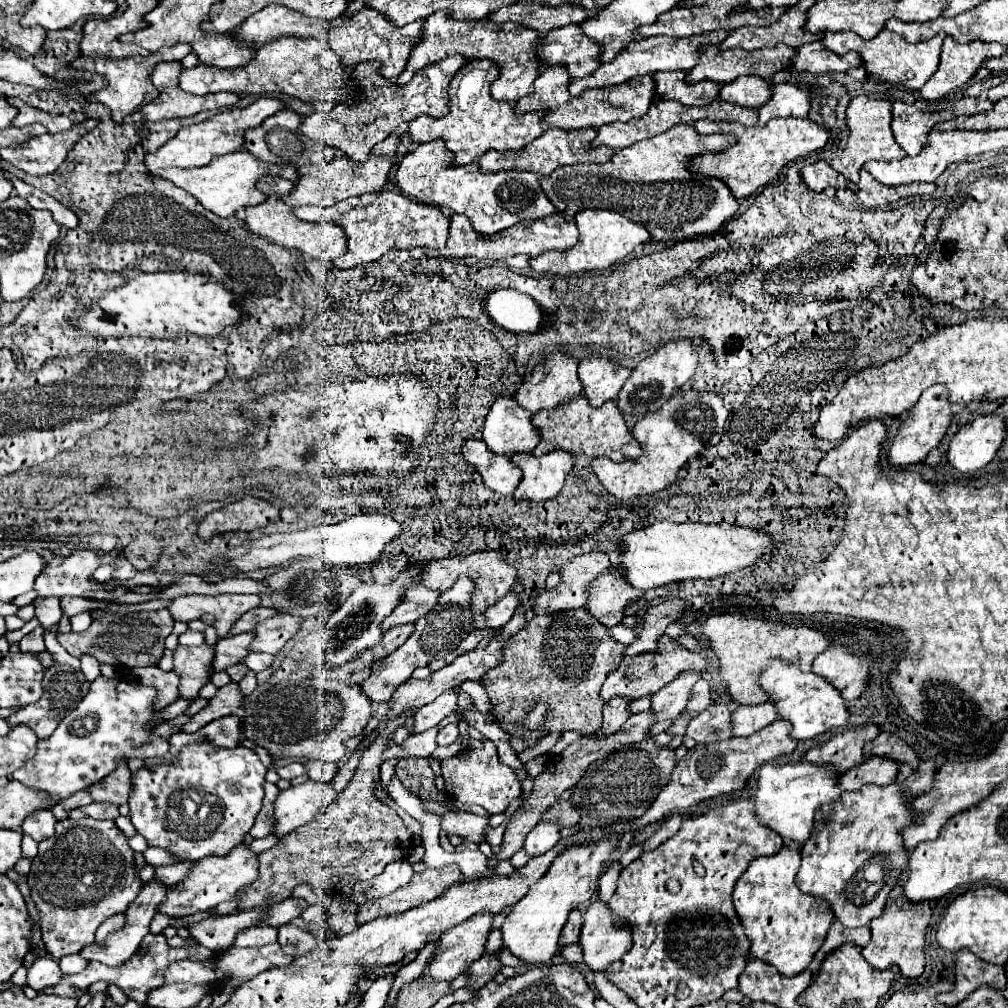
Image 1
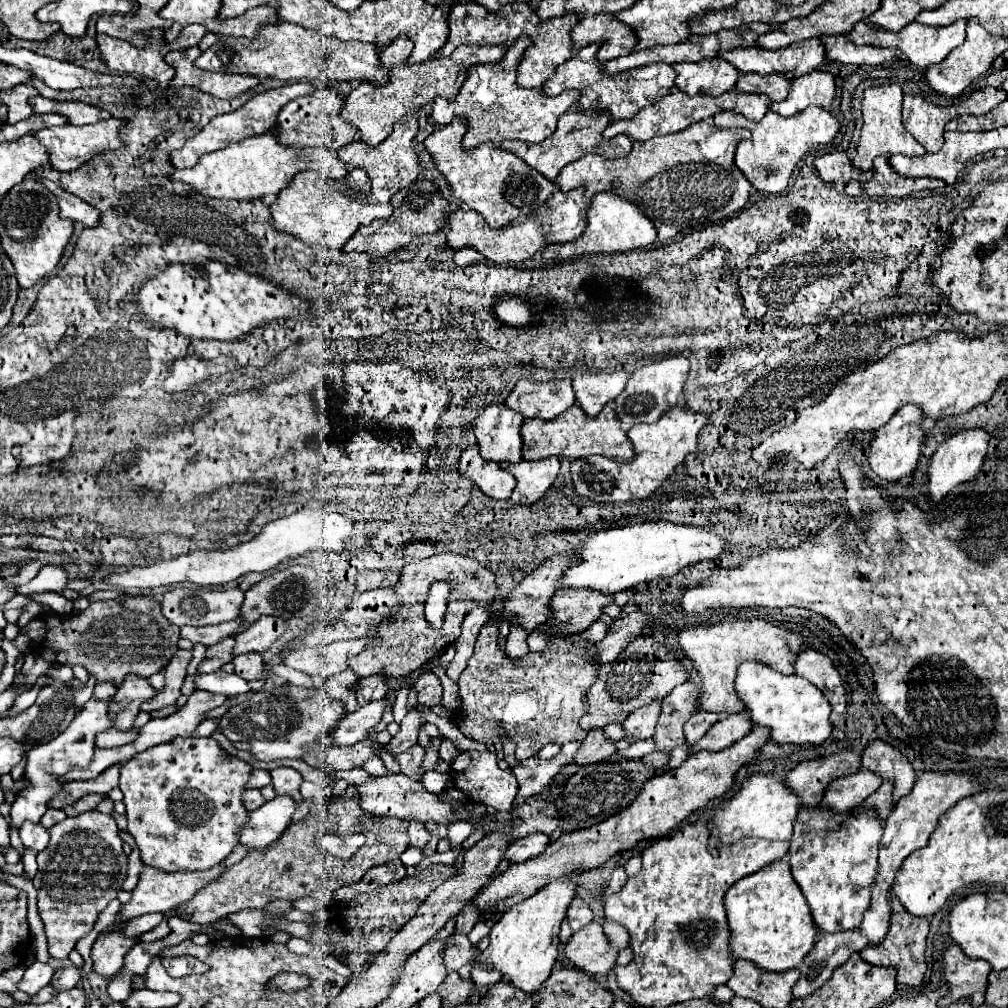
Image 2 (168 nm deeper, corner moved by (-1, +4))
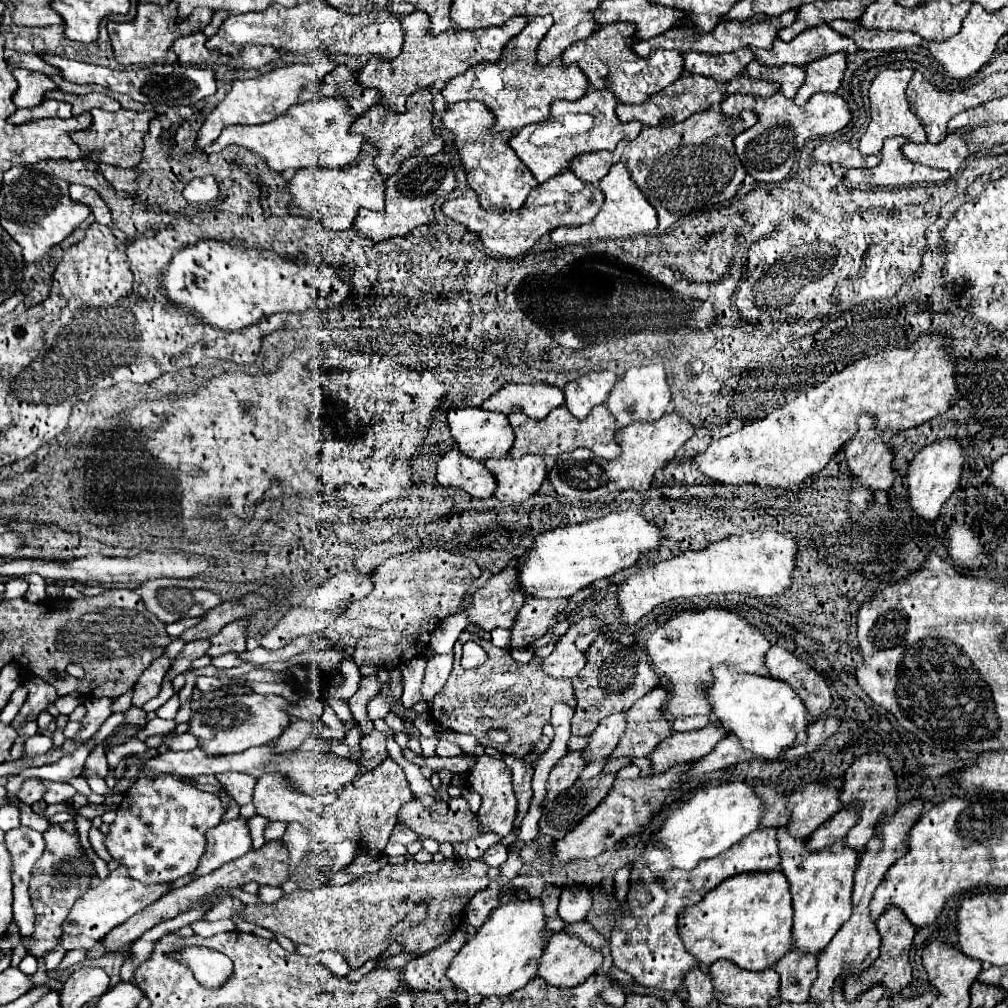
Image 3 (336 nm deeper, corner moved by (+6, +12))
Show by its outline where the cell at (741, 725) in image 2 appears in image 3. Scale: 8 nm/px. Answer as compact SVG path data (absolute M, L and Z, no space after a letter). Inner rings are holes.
M707 726L703 730L695 730L695 732L675 732L669 738L665 738L647 758L651 760L651 770L649 774L663 774L673 766L679 764L689 764L689 762L697 762L703 756L707 756L715 744L725 738L727 734L721 734L721 730L717 730L717 726Z

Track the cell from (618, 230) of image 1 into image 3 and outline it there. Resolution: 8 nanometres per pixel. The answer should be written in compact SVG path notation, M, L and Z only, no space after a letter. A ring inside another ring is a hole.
M623 162L615 164L605 178L599 182L605 202L601 212L587 224L581 226L561 226L551 232L553 242L583 242L583 240L595 240L595 238L629 238L629 236L639 236L639 234L649 234L655 230L657 224L657 212L655 208L647 202L645 194L639 190L639 186L633 182L627 166Z

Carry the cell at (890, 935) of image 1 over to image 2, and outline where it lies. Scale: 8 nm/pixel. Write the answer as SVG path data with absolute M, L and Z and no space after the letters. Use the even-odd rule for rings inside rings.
M900 908L900 910L892 910L890 916L890 930L886 934L886 938L880 944L874 946L866 946L860 956L864 960L868 960L868 964L876 964L876 966L894 966L898 970L898 982L906 984L906 986L918 986L924 978L926 972L926 936L928 936L930 924L928 918L920 918L914 914L908 914L908 910Z

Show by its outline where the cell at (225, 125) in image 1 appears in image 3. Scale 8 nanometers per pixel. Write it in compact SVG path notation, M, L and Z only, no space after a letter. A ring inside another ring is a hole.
M321 56L315 60L315 64L285 64L281 68L275 68L263 76L251 78L251 80L235 80L231 92L223 98L223 102L217 104L217 108L207 116L203 128L199 130L197 146L205 148L215 142L215 138L221 134L225 126L231 124L265 124L273 118L285 114L293 104L299 102L299 96L305 86L321 84L325 74L329 74L337 64L329 56Z

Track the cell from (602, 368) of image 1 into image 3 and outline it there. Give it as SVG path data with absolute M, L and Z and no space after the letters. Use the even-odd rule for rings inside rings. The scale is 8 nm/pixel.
M589 372L577 380L571 380L565 388L565 406L577 418L583 420L593 406L603 404L613 390L617 376L613 372Z

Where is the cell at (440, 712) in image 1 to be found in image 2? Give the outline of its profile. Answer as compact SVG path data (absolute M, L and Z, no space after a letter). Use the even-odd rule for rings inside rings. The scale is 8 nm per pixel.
M412 708L400 724L400 732L390 740L392 754L400 754L400 752L408 750L410 746L414 746L418 742L422 724L424 724L424 712L418 708Z

